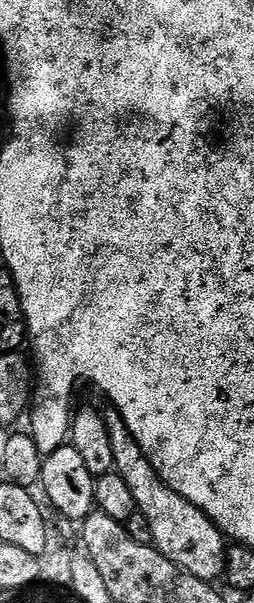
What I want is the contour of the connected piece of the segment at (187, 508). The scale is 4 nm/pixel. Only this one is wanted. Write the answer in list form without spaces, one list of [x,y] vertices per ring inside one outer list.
[[[117,424],[117,429],[115,427],[111,430],[111,437],[114,472],[123,479],[126,487],[130,487],[130,495],[134,495],[137,510],[144,513],[152,532],[151,544],[162,555],[166,555],[166,559],[170,559],[190,575],[209,583],[215,582],[215,577],[219,578],[224,572],[226,556],[226,538],[219,527],[201,509],[194,507],[194,503],[175,493],[168,484],[160,480],[126,426]]]

